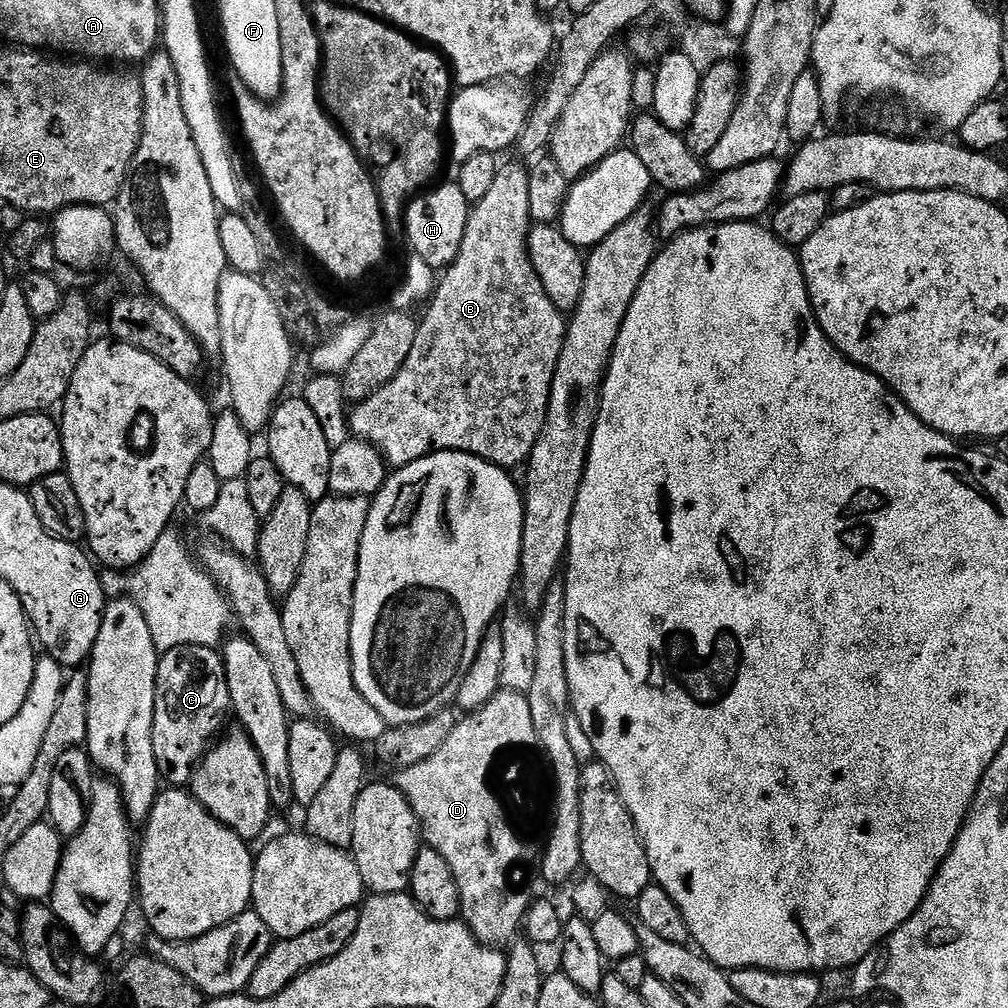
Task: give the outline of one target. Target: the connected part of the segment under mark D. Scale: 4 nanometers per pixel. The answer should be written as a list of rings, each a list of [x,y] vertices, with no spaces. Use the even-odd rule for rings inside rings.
[[[502,690],[486,706],[457,722],[450,738],[426,762],[395,773],[396,789],[408,799],[420,819],[423,843],[450,862],[454,882],[458,882],[460,916],[481,944],[508,946],[517,939],[516,931],[521,931],[534,901],[532,887],[541,883],[544,846],[554,819],[554,788],[547,771],[532,771],[545,764],[527,695]]]

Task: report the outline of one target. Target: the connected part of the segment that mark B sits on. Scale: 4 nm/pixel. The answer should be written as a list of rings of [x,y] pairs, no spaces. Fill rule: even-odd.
[[[501,163],[496,169],[494,183],[490,185],[486,198],[479,200],[468,213],[466,238],[462,238],[462,250],[458,250],[458,258],[454,258],[451,266],[439,277],[435,291],[427,301],[428,313],[419,321],[417,337],[414,339],[409,358],[388,385],[382,386],[376,393],[370,394],[351,409],[351,435],[357,440],[374,445],[393,469],[405,468],[410,462],[418,462],[418,458],[426,458],[435,452],[465,452],[491,464],[497,464],[499,468],[505,470],[513,470],[512,468],[518,467],[519,464],[520,467],[527,465],[528,458],[544,429],[550,406],[550,386],[554,382],[554,370],[558,370],[558,358],[562,354],[566,331],[565,313],[560,312],[558,306],[550,302],[550,298],[546,298],[546,290],[542,290],[538,274],[534,274],[534,266],[528,253],[528,230],[531,227],[533,223],[530,214],[528,168],[520,164]]]

